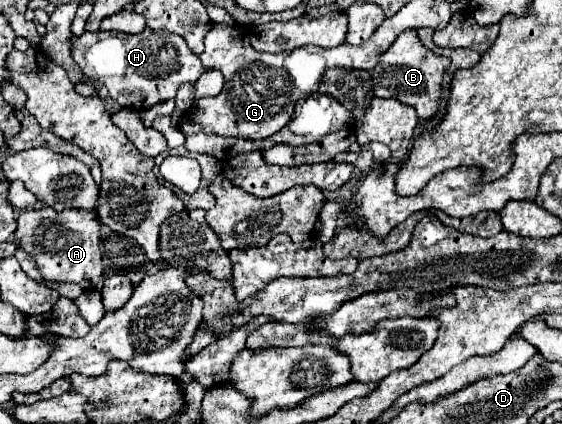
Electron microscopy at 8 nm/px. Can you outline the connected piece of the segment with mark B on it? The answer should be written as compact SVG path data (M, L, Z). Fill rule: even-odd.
M403 31L393 47L385 51L373 69L373 91L377 97L395 97L397 101L411 105L417 109L419 119L429 119L435 115L441 99L441 83L445 69L449 67L447 57L439 57L431 53L417 37L417 31Z

